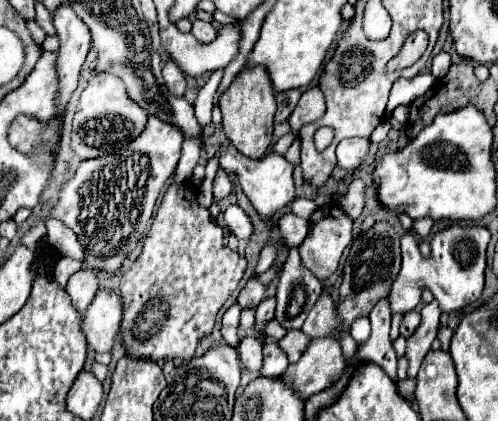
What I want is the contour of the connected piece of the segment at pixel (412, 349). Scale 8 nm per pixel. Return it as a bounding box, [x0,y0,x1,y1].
[405,300,441,378]

